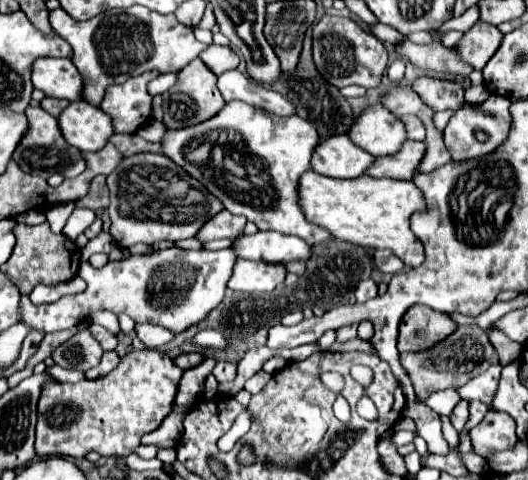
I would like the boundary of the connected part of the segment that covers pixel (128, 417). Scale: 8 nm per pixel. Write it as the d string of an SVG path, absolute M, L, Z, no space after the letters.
M142 349L126 353L114 371L96 381L84 379L80 383L46 383L38 403L36 455L86 457L90 451L96 451L104 457L116 457L116 455L128 457L140 445L142 435L158 429L160 423L166 419L166 415L172 411L180 377L182 371L174 365L174 361L166 353L156 349Z

